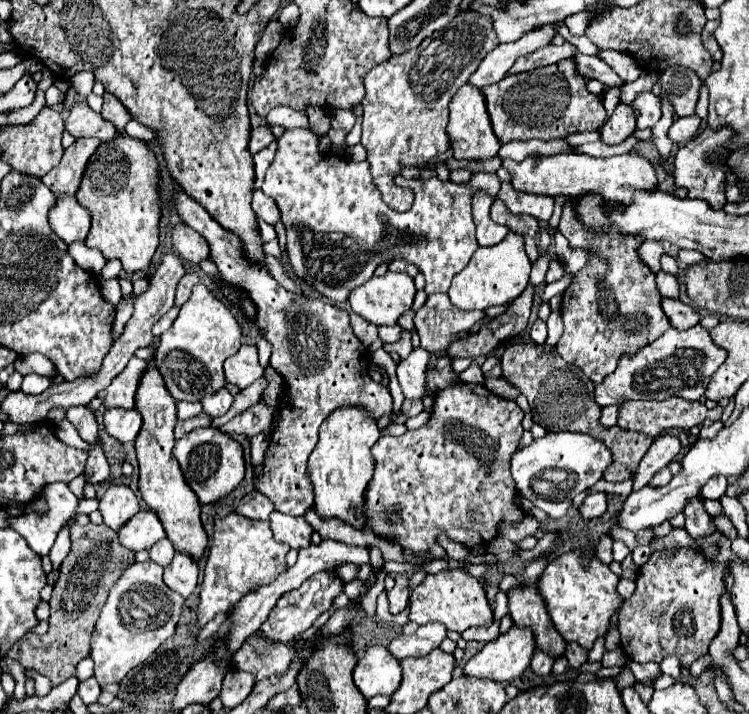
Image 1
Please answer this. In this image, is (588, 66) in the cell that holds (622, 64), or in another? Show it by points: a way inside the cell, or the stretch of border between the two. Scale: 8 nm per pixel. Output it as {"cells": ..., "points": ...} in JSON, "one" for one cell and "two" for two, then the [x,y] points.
{"cells":"two","points":[[597,56],[598,59],[604,61],[606,65],[609,65],[625,81],[625,83]]}

